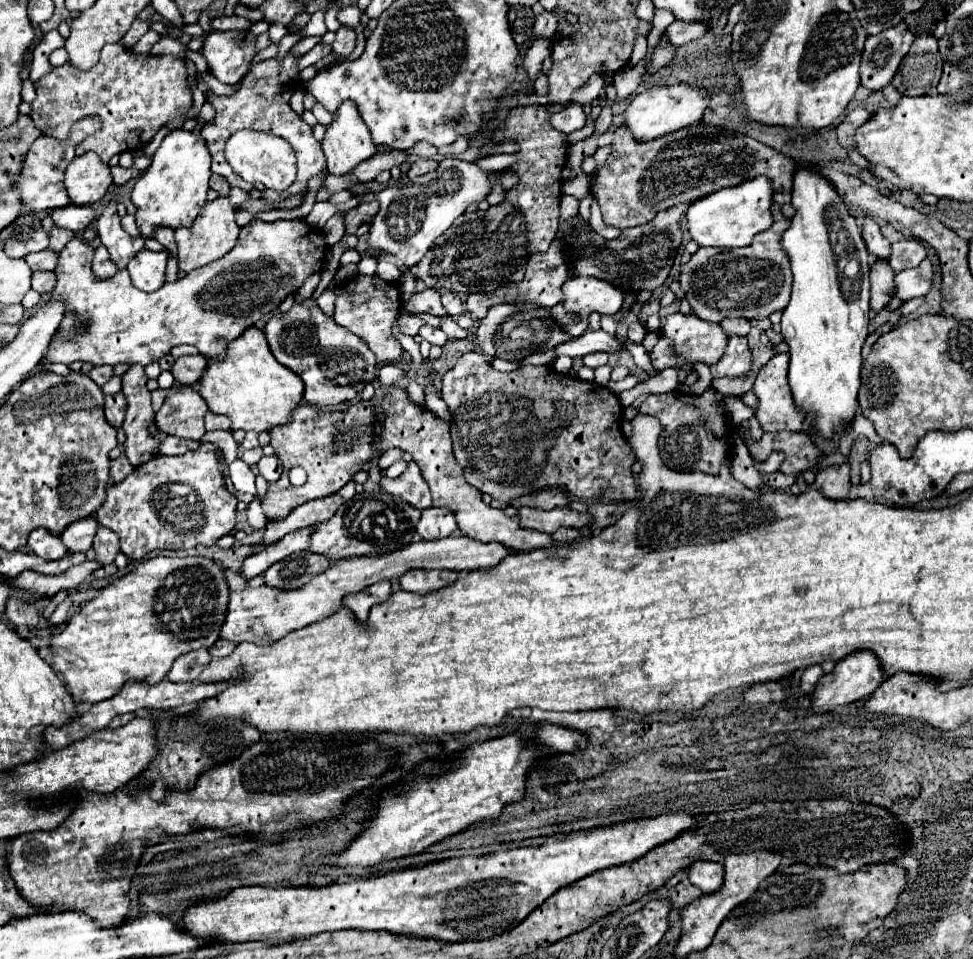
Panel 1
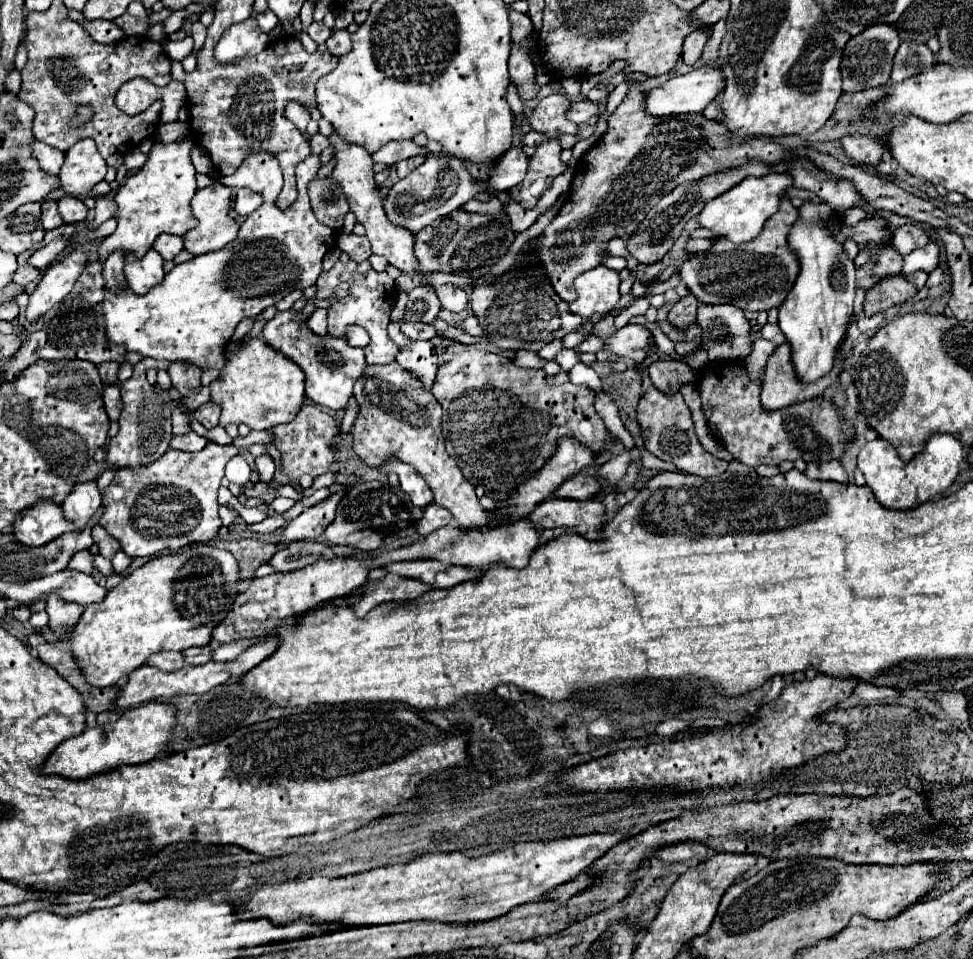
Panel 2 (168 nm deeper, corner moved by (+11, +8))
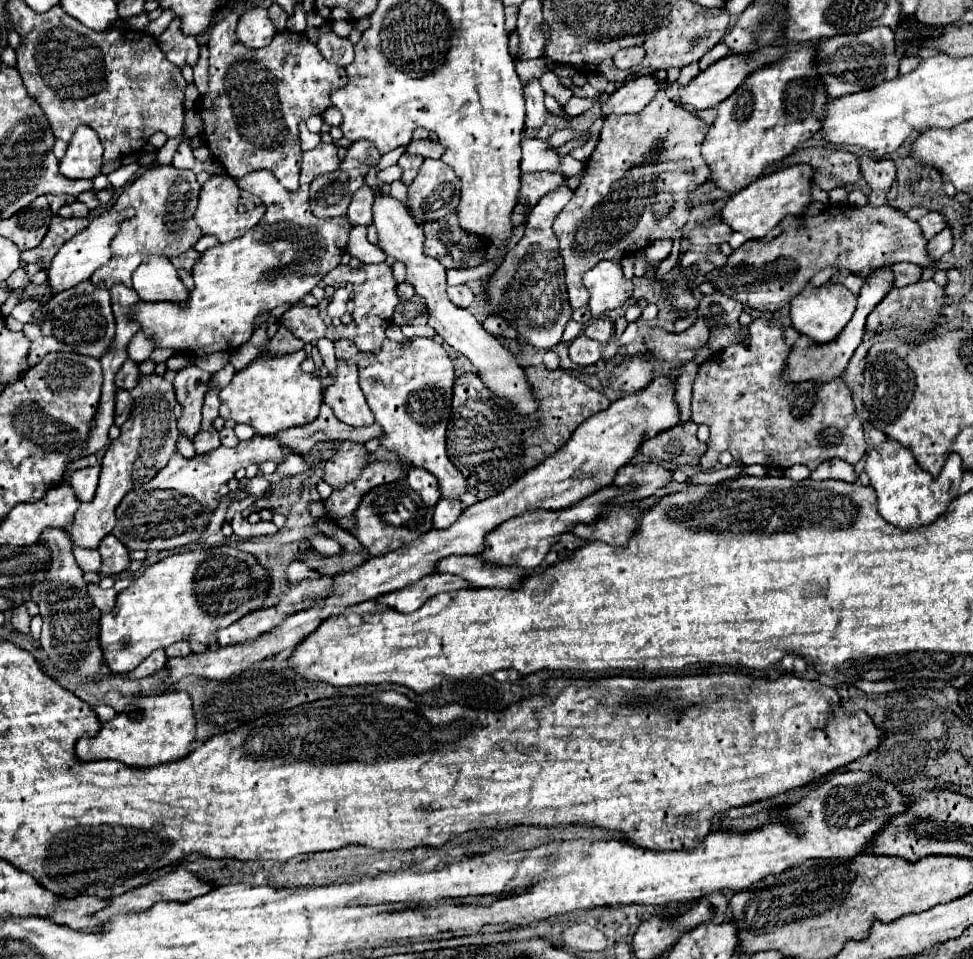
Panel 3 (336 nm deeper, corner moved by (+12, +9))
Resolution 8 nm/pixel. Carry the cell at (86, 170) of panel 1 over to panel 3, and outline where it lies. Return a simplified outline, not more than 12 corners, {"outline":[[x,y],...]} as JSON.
{"outline":[[94,130],[74,132],[60,172],[92,180],[102,172],[102,144]]}

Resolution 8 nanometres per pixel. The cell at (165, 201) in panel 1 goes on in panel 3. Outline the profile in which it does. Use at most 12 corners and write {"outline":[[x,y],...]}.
{"outline":[[144,170],[112,204],[124,218],[92,282],[132,286],[150,254],[176,256],[202,236],[190,170]]}

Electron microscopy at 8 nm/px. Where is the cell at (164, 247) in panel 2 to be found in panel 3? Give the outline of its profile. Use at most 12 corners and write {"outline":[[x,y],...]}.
{"outline":[[192,248],[170,258],[176,268],[190,270],[200,254]]}

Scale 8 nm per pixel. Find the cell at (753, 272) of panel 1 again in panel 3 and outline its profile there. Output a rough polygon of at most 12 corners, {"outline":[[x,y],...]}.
{"outline":[[890,206],[786,216],[706,274],[778,312],[824,266],[870,276],[934,266],[920,226]]}

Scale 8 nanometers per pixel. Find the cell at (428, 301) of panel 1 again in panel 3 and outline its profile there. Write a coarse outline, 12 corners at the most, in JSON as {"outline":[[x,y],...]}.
{"outline":[[420,296],[400,302],[392,322],[426,324],[424,300]]}

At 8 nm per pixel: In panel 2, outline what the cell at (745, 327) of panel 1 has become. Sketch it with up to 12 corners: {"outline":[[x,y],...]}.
{"outline":[[733,305],[697,309],[711,361],[741,361],[751,325]]}

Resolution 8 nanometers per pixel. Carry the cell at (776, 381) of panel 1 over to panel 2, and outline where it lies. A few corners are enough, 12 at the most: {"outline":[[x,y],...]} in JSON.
{"outline":[[783,343],[763,373],[761,403],[779,409],[821,395],[841,373],[837,349],[831,373],[803,383]]}

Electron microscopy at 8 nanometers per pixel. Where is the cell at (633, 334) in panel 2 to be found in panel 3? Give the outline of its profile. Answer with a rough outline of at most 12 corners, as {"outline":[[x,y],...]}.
{"outline":[[702,318],[682,334],[654,326],[644,338],[650,358],[688,362],[706,346]]}

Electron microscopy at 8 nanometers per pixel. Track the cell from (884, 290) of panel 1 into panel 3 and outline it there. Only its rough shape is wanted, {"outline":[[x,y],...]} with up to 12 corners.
{"outline":[[920,280],[892,288],[868,316],[882,332],[916,326],[932,332],[944,286]]}

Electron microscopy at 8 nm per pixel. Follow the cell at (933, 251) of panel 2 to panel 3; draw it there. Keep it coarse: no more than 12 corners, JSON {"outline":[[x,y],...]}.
{"outline":[[944,228],[928,242],[928,256],[938,262],[952,248]]}

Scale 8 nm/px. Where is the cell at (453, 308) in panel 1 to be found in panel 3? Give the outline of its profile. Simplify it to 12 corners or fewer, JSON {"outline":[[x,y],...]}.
{"outline":[[448,286],[448,298],[460,308],[474,302],[468,286]]}

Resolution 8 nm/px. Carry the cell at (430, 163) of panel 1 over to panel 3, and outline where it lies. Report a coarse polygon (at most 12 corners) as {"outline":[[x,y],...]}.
{"outline":[[408,156],[398,160],[402,182],[406,186],[418,174],[422,156]]}

